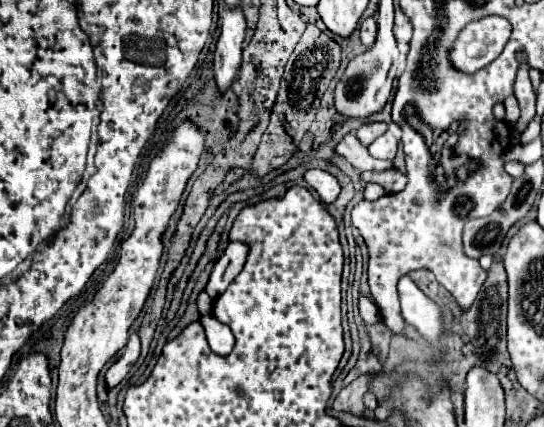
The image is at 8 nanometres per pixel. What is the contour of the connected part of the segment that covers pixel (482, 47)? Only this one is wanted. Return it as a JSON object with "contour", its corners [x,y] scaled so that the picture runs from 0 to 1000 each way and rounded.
{"contour":[[[895,37],[858,56],[829,112],[833,155],[851,169],[877,169],[895,155],[939,84],[939,56],[917,37]]]}

